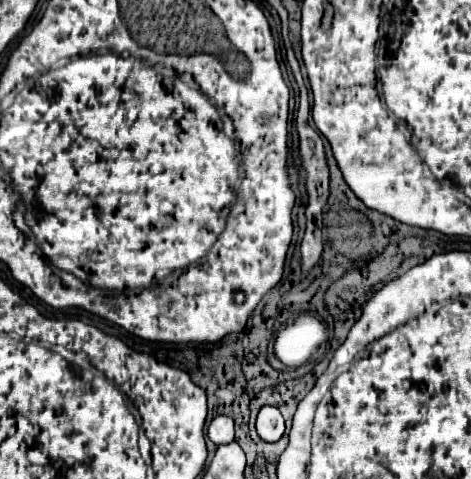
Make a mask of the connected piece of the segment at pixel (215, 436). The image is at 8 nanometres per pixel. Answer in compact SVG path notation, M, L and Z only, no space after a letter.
M216 416L208 426L208 438L220 446L234 440L234 420L230 416Z

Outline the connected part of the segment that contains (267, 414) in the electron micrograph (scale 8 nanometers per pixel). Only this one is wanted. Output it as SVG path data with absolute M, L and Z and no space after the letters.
M264 406L256 418L258 436L266 442L276 442L284 434L284 418L276 406Z

